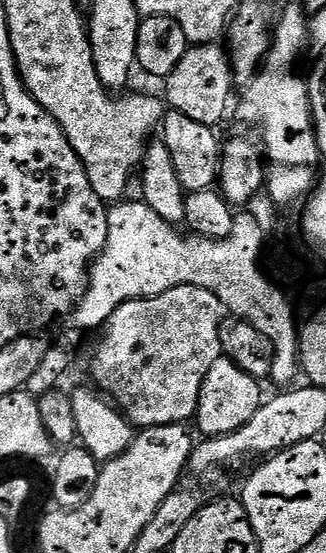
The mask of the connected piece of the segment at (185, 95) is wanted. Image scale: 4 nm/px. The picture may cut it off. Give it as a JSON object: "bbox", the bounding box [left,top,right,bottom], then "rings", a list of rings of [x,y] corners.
{"bbox":[164,43,236,126],"rings":[[[217,43],[190,46],[170,76],[164,80],[166,85],[164,100],[173,111],[188,114],[188,118],[192,118],[195,122],[211,126],[218,126],[218,123],[225,118],[230,95],[236,90],[227,49],[218,47],[222,46]]]}

